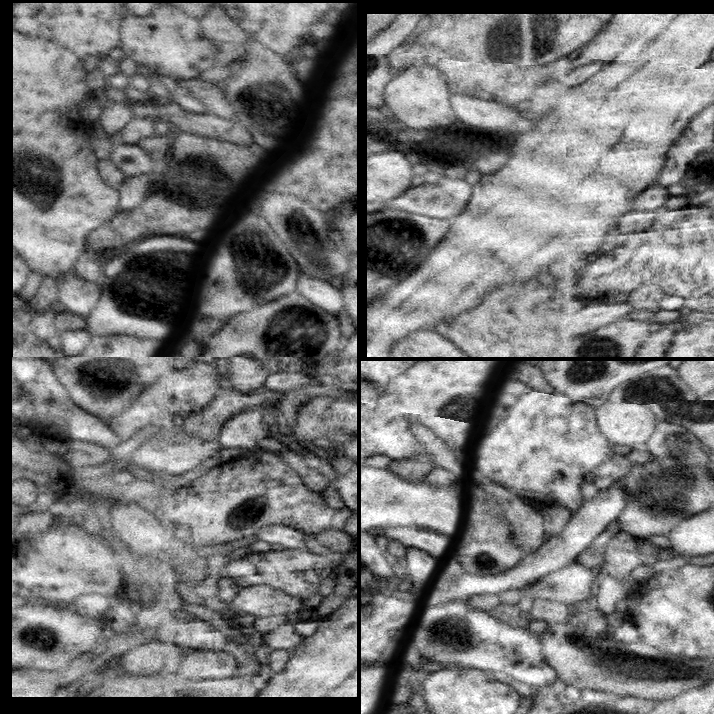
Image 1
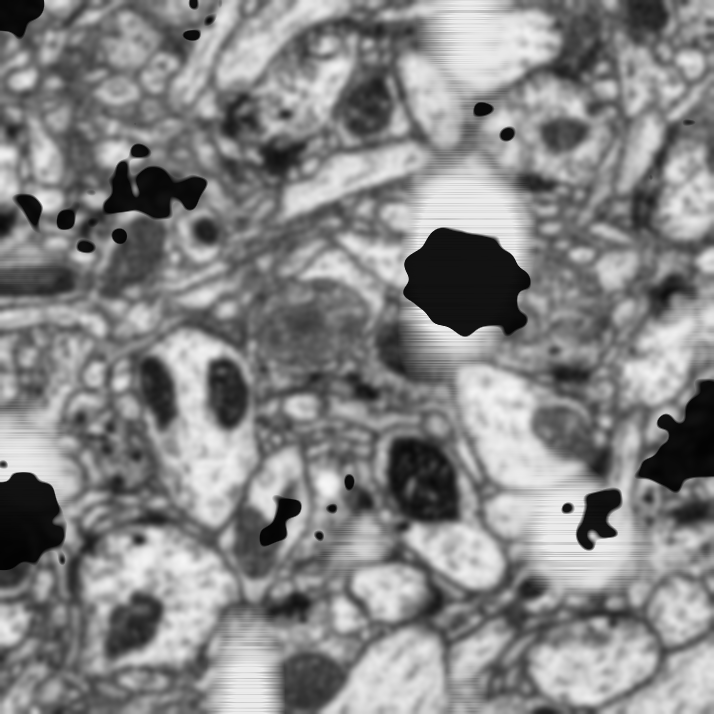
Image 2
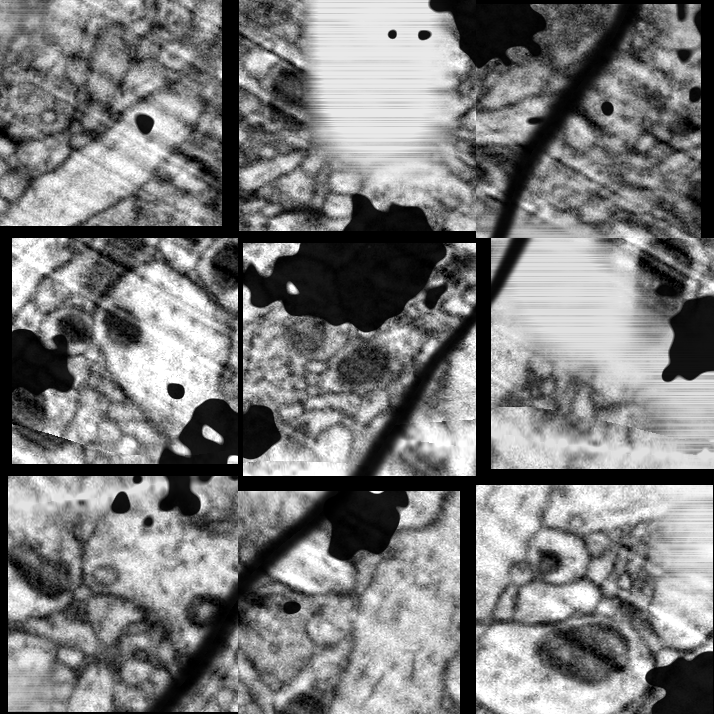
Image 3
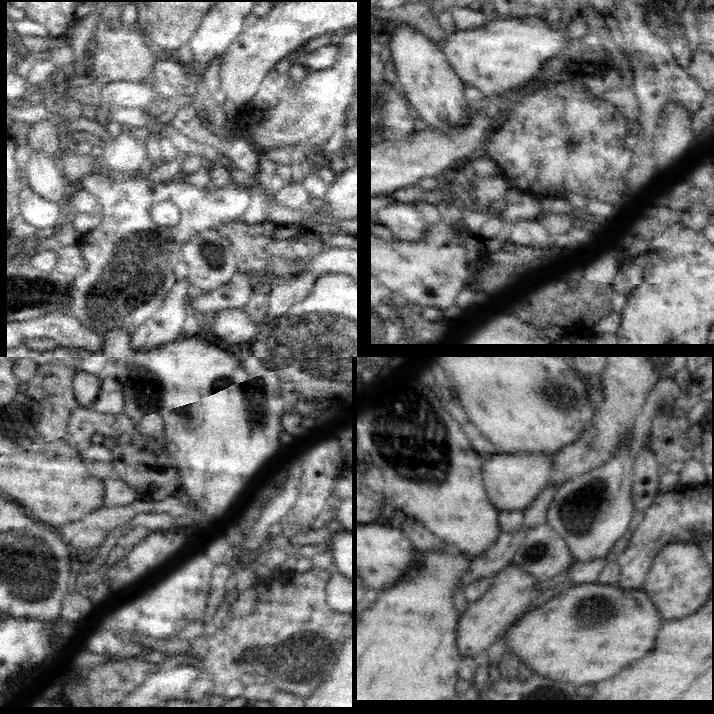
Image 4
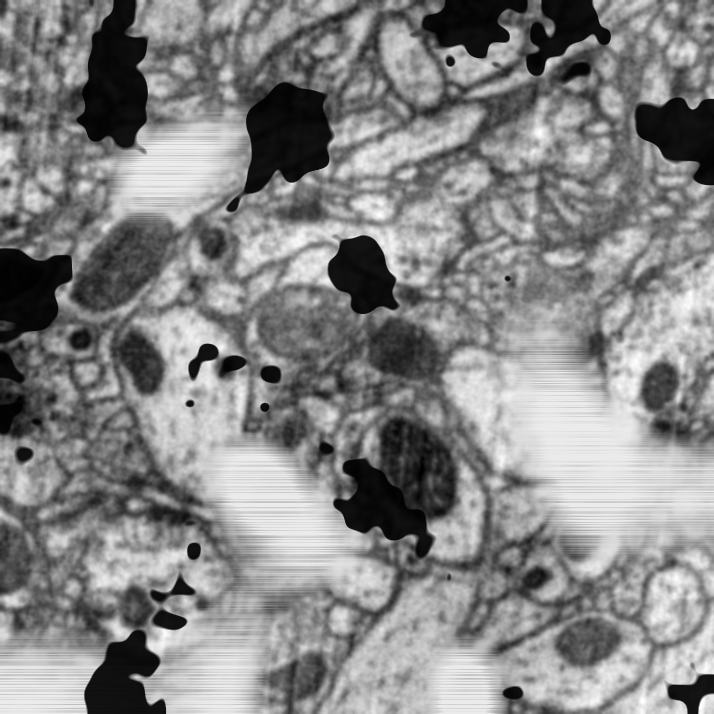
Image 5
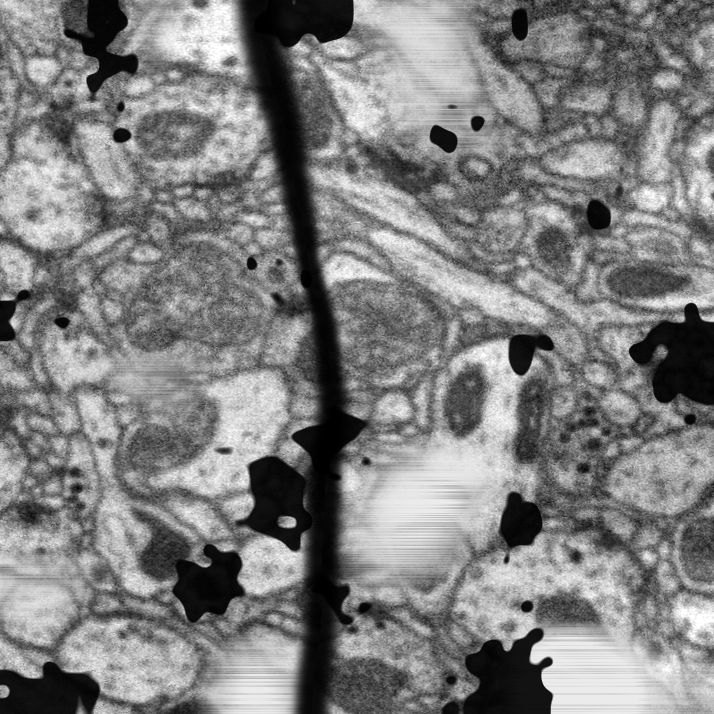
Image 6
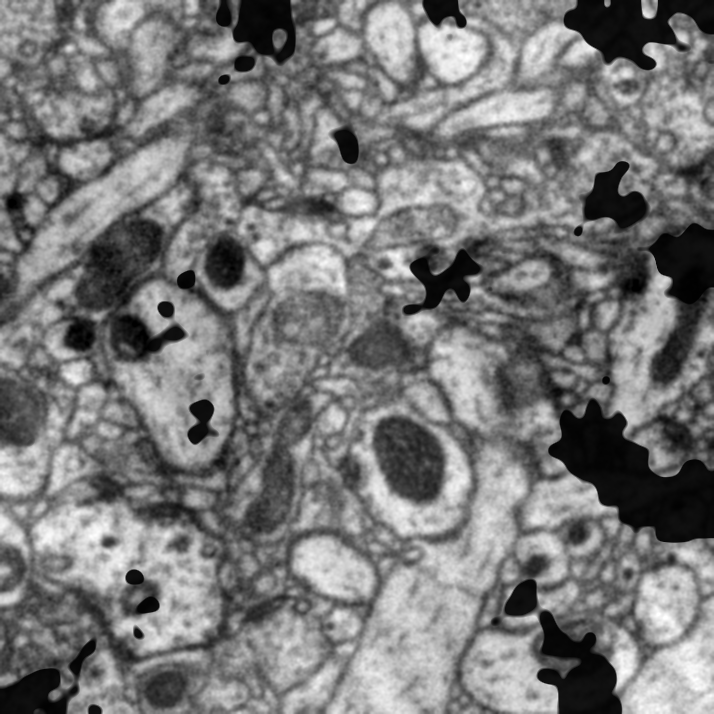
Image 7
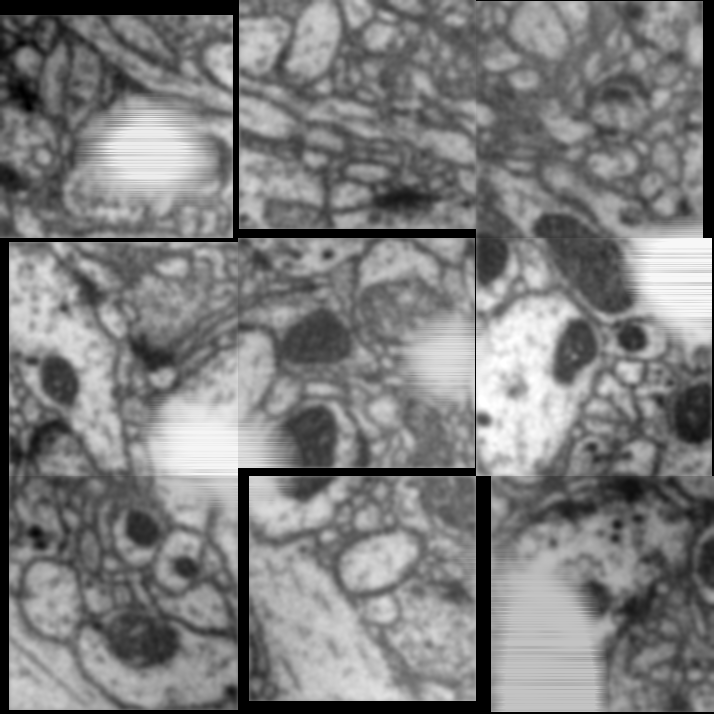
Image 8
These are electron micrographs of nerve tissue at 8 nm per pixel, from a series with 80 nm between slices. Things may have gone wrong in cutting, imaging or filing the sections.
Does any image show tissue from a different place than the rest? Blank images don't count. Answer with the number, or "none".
1

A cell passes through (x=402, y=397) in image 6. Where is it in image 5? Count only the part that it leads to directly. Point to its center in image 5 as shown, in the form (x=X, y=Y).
(x=325, y=416)

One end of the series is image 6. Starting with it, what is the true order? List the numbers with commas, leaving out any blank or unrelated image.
6, 2, 4, 5, 8, 7, 3

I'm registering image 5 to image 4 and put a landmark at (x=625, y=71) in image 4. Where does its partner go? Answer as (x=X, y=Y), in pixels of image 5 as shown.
(x=608, y=61)

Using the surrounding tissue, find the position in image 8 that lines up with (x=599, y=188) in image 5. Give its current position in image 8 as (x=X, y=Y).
(x=109, y=203)

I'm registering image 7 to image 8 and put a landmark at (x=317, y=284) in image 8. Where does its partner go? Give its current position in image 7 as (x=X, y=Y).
(x=395, y=292)

